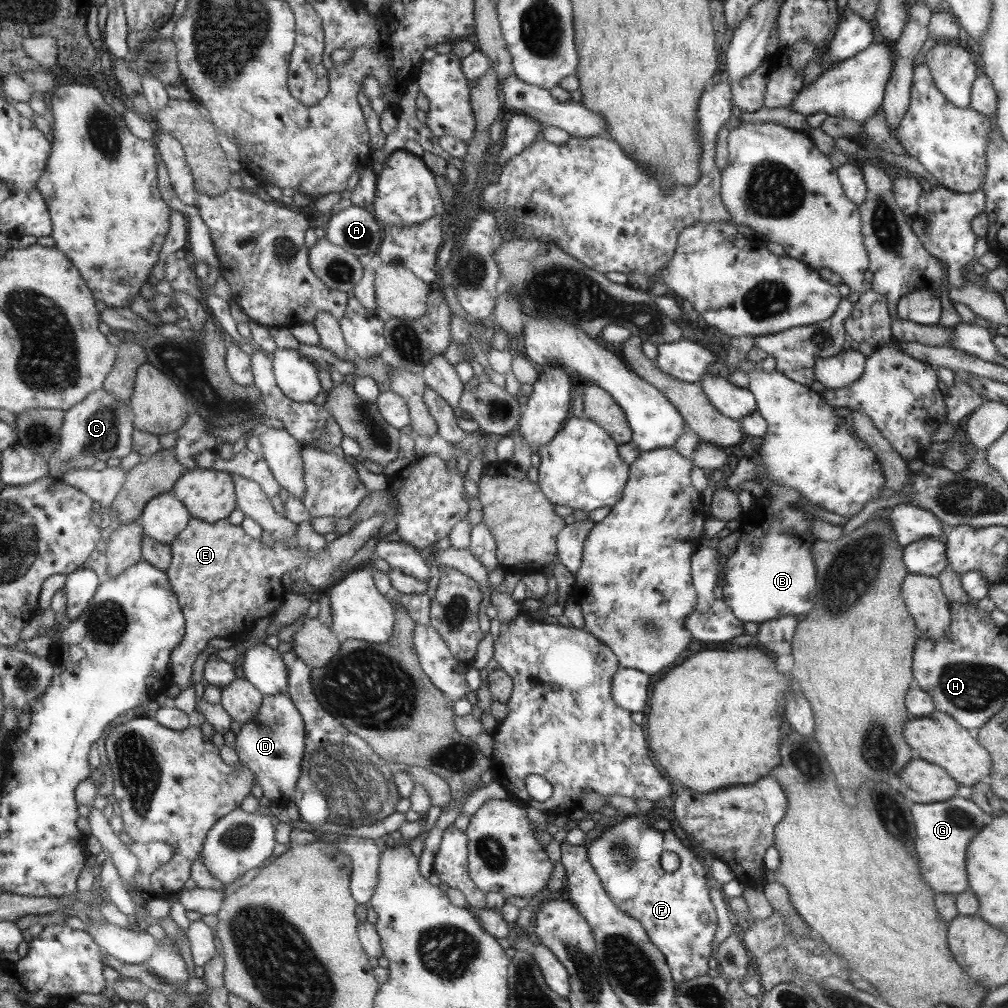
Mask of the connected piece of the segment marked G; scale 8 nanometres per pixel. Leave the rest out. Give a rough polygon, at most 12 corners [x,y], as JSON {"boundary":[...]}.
{"boundary":[[971,799],[912,804],[923,880],[968,890],[968,844],[992,816]]}

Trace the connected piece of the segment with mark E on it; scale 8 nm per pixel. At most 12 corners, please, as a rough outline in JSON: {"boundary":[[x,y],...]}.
{"boundary":[[228,519],[170,542],[188,636],[171,680],[192,683],[213,637],[279,612],[282,576],[327,546],[311,520],[266,548]]}

